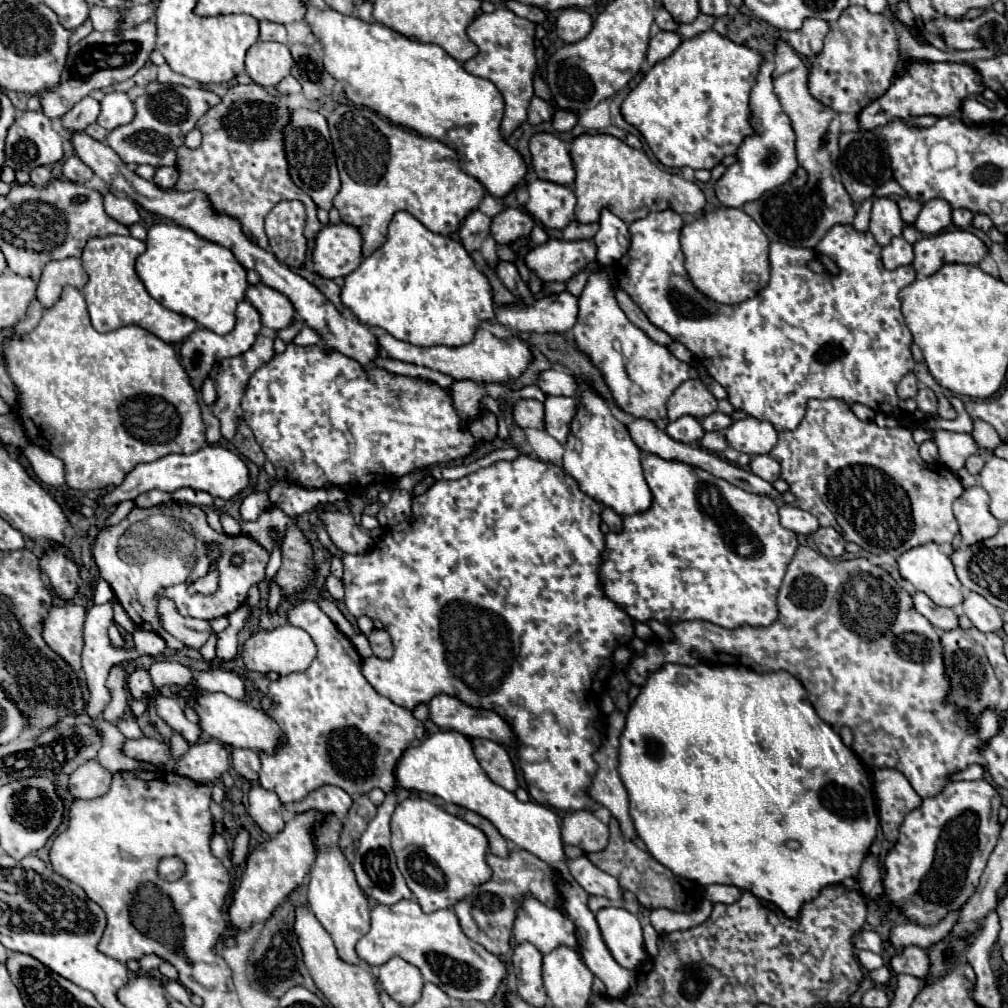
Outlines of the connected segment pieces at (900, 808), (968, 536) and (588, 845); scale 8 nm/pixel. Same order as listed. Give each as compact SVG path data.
M874 770L874 790L880 802L880 824L884 836L896 842L904 816L920 806L920 796L896 770Z
M970 486L964 494L954 502L954 514L960 522L962 544L970 546L984 538L992 538L1000 522L990 514L990 496L982 486Z
M574 810L574 812L568 812L562 820L562 842L564 844L574 844L574 846L580 846L584 852L600 852L606 848L608 844L608 826L598 820L592 812L588 810Z

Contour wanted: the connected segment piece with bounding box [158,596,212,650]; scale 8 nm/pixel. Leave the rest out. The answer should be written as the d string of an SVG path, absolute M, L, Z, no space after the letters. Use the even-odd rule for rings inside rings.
M166 596L158 598L158 618L160 618L162 628L168 634L172 634L176 640L184 642L188 648L200 650L212 634L210 622L198 620L198 618L184 618L178 612L174 600Z

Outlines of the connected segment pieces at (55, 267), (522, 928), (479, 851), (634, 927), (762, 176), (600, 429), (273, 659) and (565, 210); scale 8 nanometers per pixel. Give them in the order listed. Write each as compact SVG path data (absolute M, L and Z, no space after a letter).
M80 258L52 260L44 268L44 274L38 282L38 300L44 308L52 308L64 290L64 286L74 286L82 290L88 282L88 274L82 268Z
M526 898L520 906L520 914L514 924L514 942L530 942L542 954L548 954L558 946L578 948L576 926L568 914L548 908L534 898Z
M406 798L396 806L392 816L392 850L408 888L424 912L452 908L492 876L492 868L486 862L488 838L484 832L424 798Z
M608 906L596 912L596 920L614 960L628 970L636 970L638 966L642 966L648 954L644 948L644 936L638 916L628 912L626 908Z
M766 58L764 64L760 66L760 74L750 94L750 108L752 108L750 122L758 132L760 140L744 140L736 154L738 162L726 168L724 176L716 182L716 198L720 200L722 206L742 208L742 204L758 200L764 192L786 184L792 178L794 170L798 168L794 156L794 132L790 126L790 118L784 114L778 96L774 94L772 72L774 72L774 60Z
M578 386L576 396L578 408L564 446L564 470L576 478L588 496L614 508L622 516L646 510L652 502L652 492L642 474L640 448L632 442L628 428L612 416L608 404L594 388Z
M286 624L286 626L280 626L270 632L260 630L260 632L252 634L242 646L242 658L244 658L244 664L248 670L256 670L256 672L264 672L264 674L278 672L280 676L286 676L292 672L308 670L308 666L316 658L316 644L306 630Z
M538 178L528 184L528 192L530 200L526 204L526 210L536 216L546 228L562 230L576 220L576 196L570 186Z

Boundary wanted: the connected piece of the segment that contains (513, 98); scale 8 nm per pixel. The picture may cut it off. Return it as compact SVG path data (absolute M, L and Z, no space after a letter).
M496 8L492 14L480 14L474 24L468 26L470 40L478 46L478 54L464 62L464 68L480 78L486 78L496 84L500 94L504 96L504 118L502 118L502 136L508 138L518 126L526 122L530 100L534 98L534 70L536 70L536 58L534 58L534 30L536 24L516 16L514 12L506 8Z

